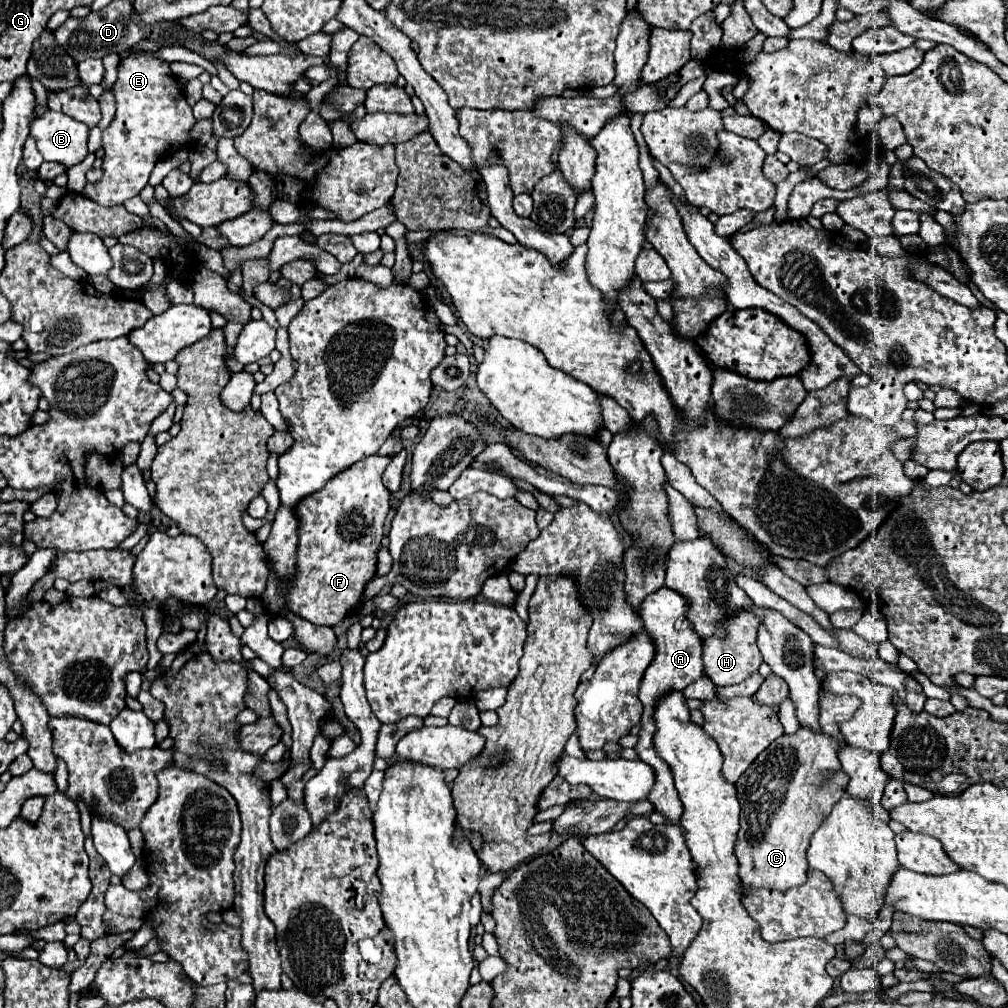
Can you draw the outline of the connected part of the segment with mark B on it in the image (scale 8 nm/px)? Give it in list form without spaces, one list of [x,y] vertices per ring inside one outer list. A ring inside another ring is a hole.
[[[46,111],[44,117],[32,123],[30,135],[36,139],[44,161],[56,161],[66,169],[78,165],[88,155],[88,125],[64,113]]]

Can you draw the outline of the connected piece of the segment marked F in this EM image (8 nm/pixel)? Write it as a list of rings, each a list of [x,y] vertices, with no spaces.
[[[370,455],[362,461],[356,461],[350,465],[350,469],[344,469],[338,473],[338,477],[332,477],[330,483],[326,483],[318,493],[312,493],[306,497],[306,501],[298,501],[298,549],[296,549],[296,575],[290,579],[290,589],[284,593],[280,585],[286,581],[278,577],[272,569],[268,573],[266,589],[260,597],[260,603],[266,613],[270,615],[284,615],[284,609],[314,623],[314,625],[336,625],[344,617],[352,615],[356,607],[360,605],[360,595],[366,587],[366,583],[376,575],[376,559],[378,551],[382,547],[382,527],[386,513],[390,509],[390,491],[382,485],[382,473],[386,465],[390,463],[392,455]]]

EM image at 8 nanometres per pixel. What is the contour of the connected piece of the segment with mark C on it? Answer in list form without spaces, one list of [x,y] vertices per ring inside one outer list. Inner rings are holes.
[[[820,687],[820,731],[814,733],[810,727],[800,727],[792,735],[778,737],[768,749],[764,749],[758,759],[746,769],[746,773],[736,781],[738,803],[740,803],[740,831],[736,841],[736,857],[740,863],[740,879],[746,887],[766,887],[766,889],[790,889],[806,883],[806,849],[810,845],[812,833],[824,821],[826,813],[842,799],[848,785],[846,773],[842,773],[838,761],[838,741],[844,741],[838,725],[850,719],[860,707],[860,699],[854,695],[830,695]]]

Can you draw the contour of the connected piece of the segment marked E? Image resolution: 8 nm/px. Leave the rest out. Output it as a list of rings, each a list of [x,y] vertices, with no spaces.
[[[150,53],[132,55],[120,61],[112,93],[116,97],[116,115],[102,131],[102,147],[106,151],[102,163],[104,175],[100,181],[86,183],[82,189],[84,197],[106,207],[122,205],[130,197],[140,195],[148,185],[154,165],[174,153],[176,147],[190,145],[190,129],[196,123],[192,107],[186,103],[170,65]]]

